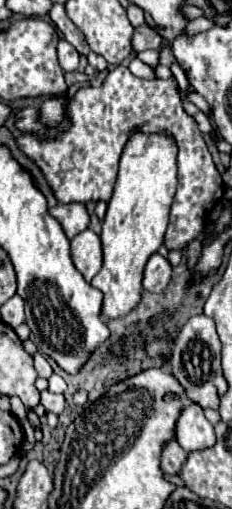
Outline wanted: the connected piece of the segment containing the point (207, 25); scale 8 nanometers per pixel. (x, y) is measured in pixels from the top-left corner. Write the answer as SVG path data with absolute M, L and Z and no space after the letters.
M201 17L201 19L193 19L189 25L187 25L187 33L189 35L193 35L193 33L199 33L199 31L207 31L207 29L211 29L215 23L211 21L211 19L207 19L207 17Z

